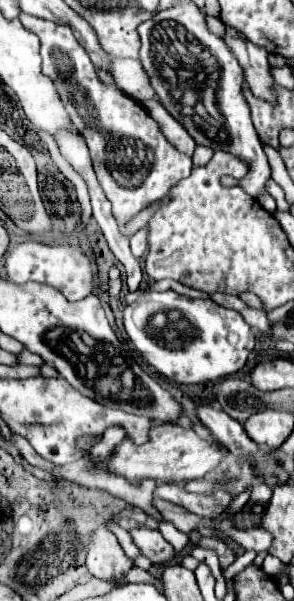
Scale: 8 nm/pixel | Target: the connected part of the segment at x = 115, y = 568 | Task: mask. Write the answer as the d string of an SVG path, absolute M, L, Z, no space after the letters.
M99 527L91 535L91 549L87 553L87 567L93 577L105 581L119 581L129 569L135 567L135 561L125 555L117 537L107 529Z

